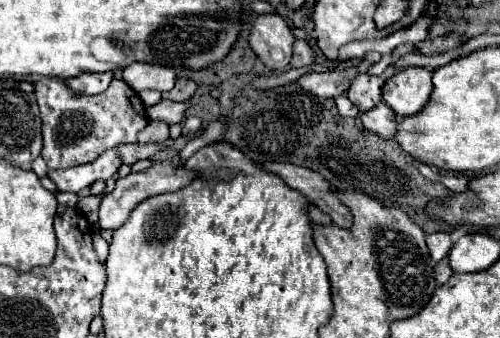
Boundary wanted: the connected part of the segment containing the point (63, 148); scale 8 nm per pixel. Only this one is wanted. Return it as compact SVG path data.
M41 77L35 83L35 97L37 97L37 105L39 105L39 115L41 115L41 127L43 127L41 157L45 159L49 169L67 169L67 167L91 163L107 149L113 149L121 143L135 143L139 131L143 131L147 125L145 109L143 109L139 95L121 79L113 79L109 89L99 95L77 95L67 87L65 81L59 81L55 77Z

